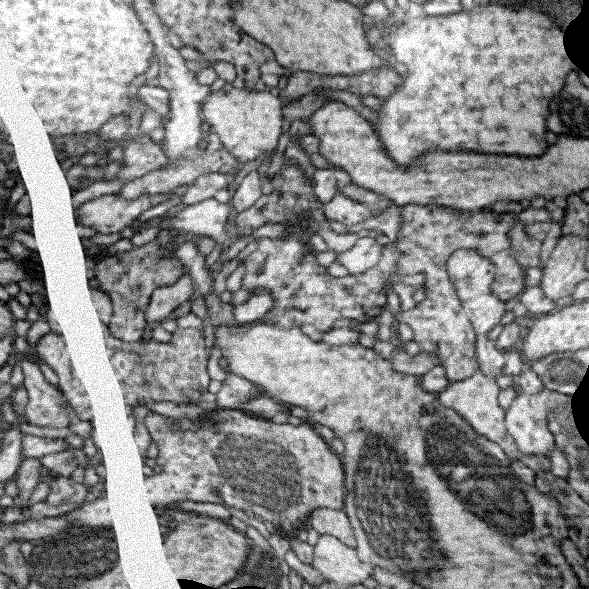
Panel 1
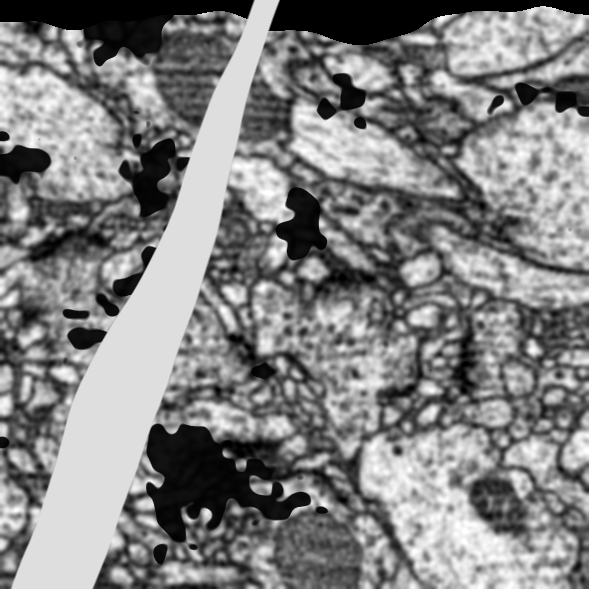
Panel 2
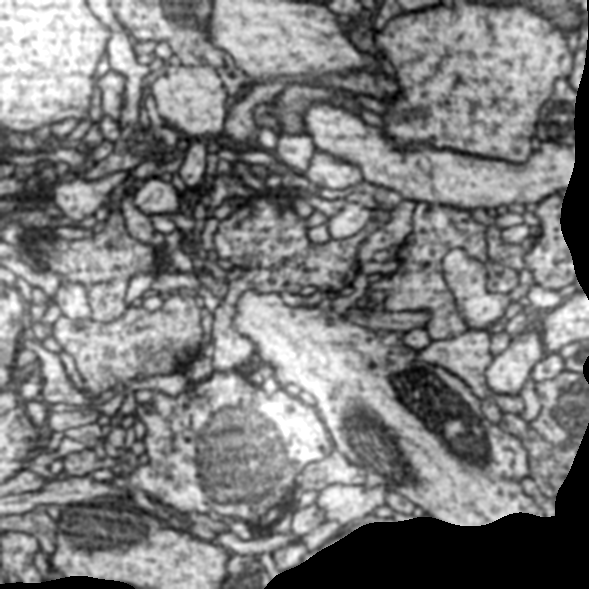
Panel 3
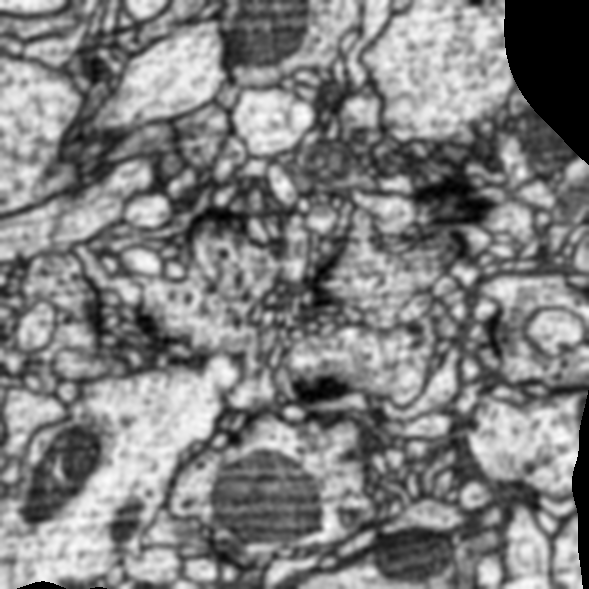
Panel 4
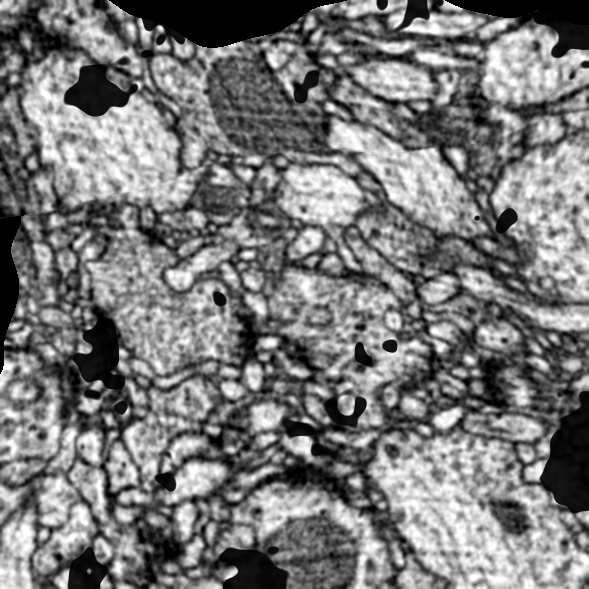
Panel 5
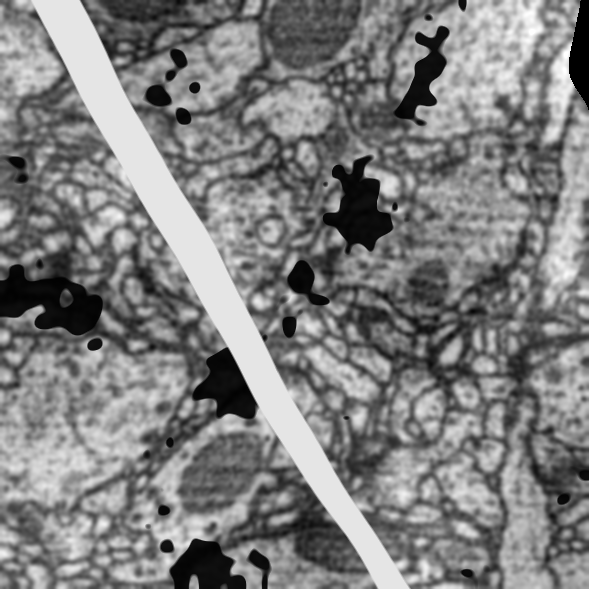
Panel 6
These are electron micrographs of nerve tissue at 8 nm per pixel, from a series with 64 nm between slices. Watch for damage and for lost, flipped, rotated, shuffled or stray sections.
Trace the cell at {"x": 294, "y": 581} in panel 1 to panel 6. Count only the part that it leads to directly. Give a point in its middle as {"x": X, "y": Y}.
{"x": 206, "y": 486}

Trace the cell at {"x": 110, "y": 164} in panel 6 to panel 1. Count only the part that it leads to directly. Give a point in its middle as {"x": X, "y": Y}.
{"x": 342, "y": 208}

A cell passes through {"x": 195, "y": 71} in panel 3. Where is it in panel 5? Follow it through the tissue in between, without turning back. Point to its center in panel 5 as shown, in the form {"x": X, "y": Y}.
{"x": 326, "y": 197}

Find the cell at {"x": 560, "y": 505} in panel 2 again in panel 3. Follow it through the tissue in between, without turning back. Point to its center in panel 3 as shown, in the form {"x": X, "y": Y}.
{"x": 491, "y": 409}

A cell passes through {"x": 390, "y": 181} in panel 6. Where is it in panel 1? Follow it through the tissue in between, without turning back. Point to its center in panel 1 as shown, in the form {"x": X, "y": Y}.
{"x": 110, "y": 215}

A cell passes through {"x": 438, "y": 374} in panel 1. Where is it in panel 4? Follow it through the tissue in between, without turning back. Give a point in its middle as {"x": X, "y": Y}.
{"x": 66, "y": 392}

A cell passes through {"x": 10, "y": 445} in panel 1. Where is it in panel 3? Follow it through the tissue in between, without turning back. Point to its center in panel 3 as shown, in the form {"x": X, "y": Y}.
{"x": 37, "y": 411}

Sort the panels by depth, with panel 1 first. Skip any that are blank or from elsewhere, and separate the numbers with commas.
1, 3, 4, 2, 5, 6

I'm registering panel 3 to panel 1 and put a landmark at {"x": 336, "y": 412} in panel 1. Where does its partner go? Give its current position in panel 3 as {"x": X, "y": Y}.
{"x": 302, "y": 369}

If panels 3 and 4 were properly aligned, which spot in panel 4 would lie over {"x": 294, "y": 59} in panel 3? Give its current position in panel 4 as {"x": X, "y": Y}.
{"x": 166, "y": 97}

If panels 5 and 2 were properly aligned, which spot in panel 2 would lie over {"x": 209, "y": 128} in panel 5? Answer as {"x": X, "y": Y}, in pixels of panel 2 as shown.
{"x": 152, "y": 108}

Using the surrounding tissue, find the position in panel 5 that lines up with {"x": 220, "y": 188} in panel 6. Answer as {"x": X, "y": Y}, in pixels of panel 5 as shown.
{"x": 383, "y": 291}

